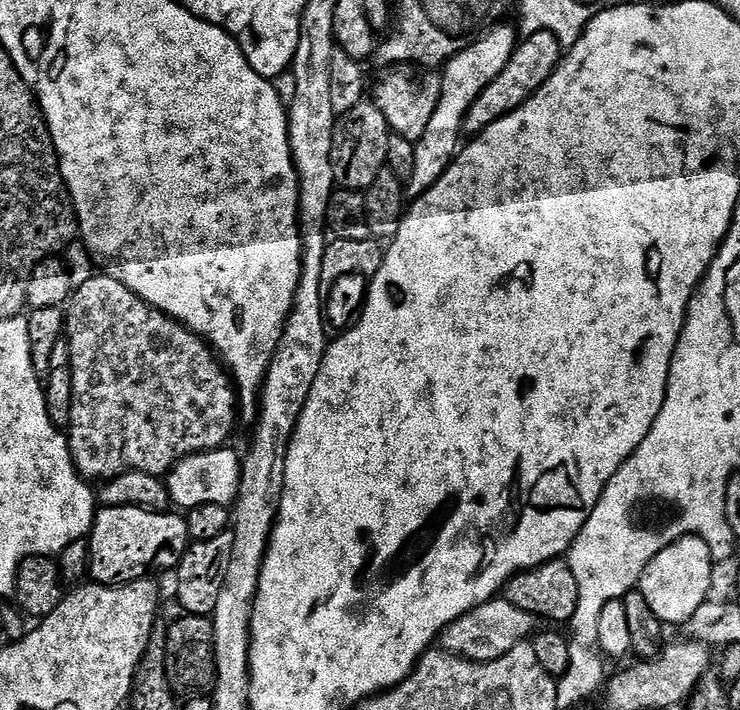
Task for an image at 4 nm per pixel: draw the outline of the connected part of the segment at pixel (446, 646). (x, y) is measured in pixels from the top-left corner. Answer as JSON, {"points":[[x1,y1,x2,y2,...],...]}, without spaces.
{"points":[[493,598,446,626,438,637,438,644,443,651,460,656,463,660,497,660,502,658,502,654,514,650,516,644,527,641,537,628,536,617,526,614,526,610,518,610,503,598]]}

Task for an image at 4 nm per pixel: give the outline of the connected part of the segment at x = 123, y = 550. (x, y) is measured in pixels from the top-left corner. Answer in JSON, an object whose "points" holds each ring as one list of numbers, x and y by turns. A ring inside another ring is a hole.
{"points":[[101,507,92,519,92,530,86,537,88,571,98,584,129,584,143,580,152,572,175,570,188,549,188,524,168,512,149,512,146,508]]}

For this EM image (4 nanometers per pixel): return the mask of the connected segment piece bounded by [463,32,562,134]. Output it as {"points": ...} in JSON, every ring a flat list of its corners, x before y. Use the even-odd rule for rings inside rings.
{"points":[[539,32,523,37,517,43,510,62,506,62,506,70,502,70,502,74,498,74,498,78,494,78,494,82,490,82,470,106,464,119,463,131,479,134,494,122,498,122,498,118,510,114,518,105,524,104,552,77,561,59,562,45,554,33]]}

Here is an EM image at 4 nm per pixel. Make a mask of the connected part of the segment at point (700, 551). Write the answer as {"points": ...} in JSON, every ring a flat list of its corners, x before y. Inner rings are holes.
{"points":[[684,536,670,546,666,546,666,550,658,553,644,567,644,573,640,576,638,593,664,626,669,626,669,624,687,625,694,610,698,610,698,606,702,606,709,599,708,591,712,588,712,564,714,565,714,557,712,551,708,549,707,542,697,536]]}

